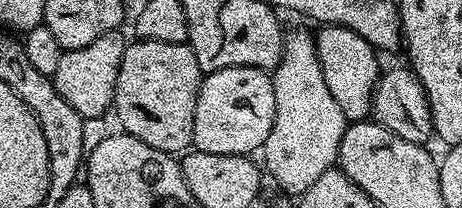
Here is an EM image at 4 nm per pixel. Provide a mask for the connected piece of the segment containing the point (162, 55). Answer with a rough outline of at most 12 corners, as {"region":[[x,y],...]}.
{"region":[[135,40],[116,75],[121,132],[194,144],[204,74],[189,44]]}

